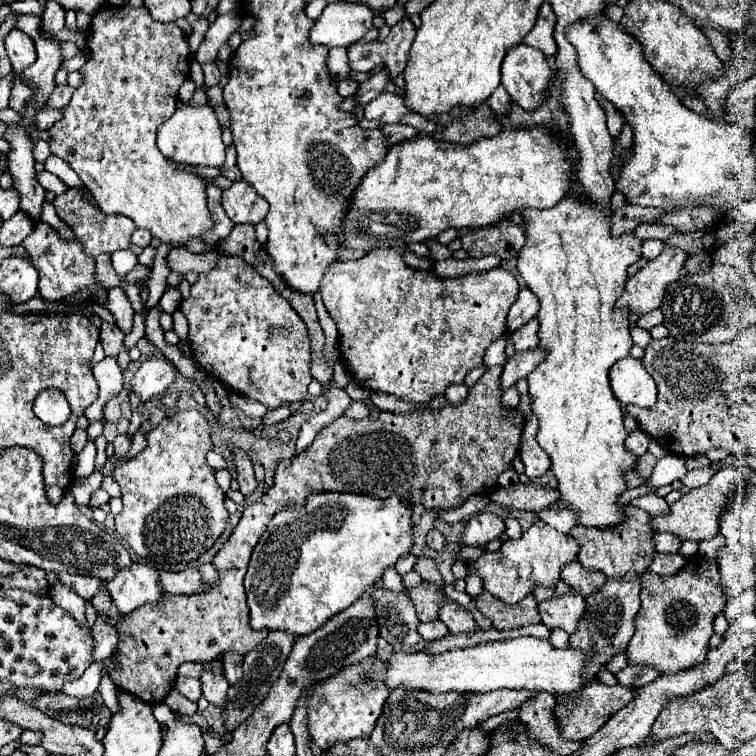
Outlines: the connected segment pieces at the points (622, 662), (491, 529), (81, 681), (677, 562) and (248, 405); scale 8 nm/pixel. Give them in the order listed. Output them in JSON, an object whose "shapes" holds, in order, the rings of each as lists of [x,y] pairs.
{"shapes":[[[[626,650],[617,654],[613,658],[611,658],[607,663],[607,669],[613,674],[618,673],[620,670],[624,669],[627,666],[627,654]]],[[[482,512],[482,514],[468,520],[466,530],[460,536],[460,544],[484,548],[490,540],[498,538],[502,532],[504,532],[504,520],[496,514]]],[[[108,658],[108,662],[104,662],[104,664],[92,662],[90,668],[82,674],[82,678],[78,678],[76,682],[66,682],[62,692],[68,694],[68,696],[76,696],[76,698],[88,698],[88,696],[92,696],[92,694],[98,690],[102,672],[108,672],[108,674],[110,674],[110,670],[112,670],[114,666],[116,666],[116,664],[114,664],[112,658]]],[[[656,554],[650,570],[660,576],[668,576],[680,572],[682,566],[686,566],[686,558],[680,554]]],[[[234,392],[230,393],[229,400],[232,406],[239,408],[251,417],[262,418],[268,411],[268,408],[260,402],[256,402]]]]}

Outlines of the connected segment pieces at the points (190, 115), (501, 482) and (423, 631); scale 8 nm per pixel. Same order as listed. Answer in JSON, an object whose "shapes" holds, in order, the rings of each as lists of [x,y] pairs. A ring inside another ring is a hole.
{"shapes":[[[[182,106],[174,112],[170,120],[166,120],[158,128],[158,140],[156,140],[160,152],[180,164],[194,164],[194,166],[214,166],[220,168],[224,164],[224,142],[222,142],[222,130],[218,124],[218,118],[210,106]]],[[[510,468],[510,470],[506,470],[498,476],[498,486],[500,488],[510,488],[514,484],[518,484],[518,474],[514,472],[514,468]]],[[[434,620],[434,622],[428,622],[428,624],[420,624],[418,626],[418,634],[424,638],[424,640],[438,640],[438,638],[444,638],[448,634],[448,628],[444,626],[444,622],[440,620]]]]}

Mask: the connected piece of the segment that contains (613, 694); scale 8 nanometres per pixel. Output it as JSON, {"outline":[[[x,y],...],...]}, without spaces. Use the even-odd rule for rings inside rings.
{"outline":[[[592,682],[584,686],[580,692],[568,698],[564,704],[556,704],[556,716],[558,716],[558,730],[566,740],[586,740],[594,735],[612,714],[616,714],[620,708],[628,706],[632,702],[636,690],[624,688],[624,686],[606,686],[600,682]]]}

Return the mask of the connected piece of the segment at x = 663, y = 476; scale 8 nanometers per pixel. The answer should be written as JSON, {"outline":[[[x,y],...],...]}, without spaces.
{"outline":[[[666,454],[664,458],[660,458],[654,466],[652,478],[650,478],[650,486],[652,488],[660,488],[666,484],[672,484],[674,480],[682,480],[686,476],[688,468],[686,468],[686,458],[678,456],[678,454]]]}

